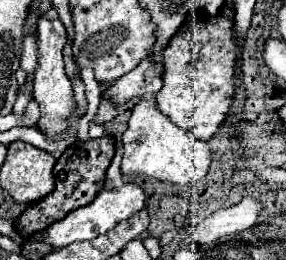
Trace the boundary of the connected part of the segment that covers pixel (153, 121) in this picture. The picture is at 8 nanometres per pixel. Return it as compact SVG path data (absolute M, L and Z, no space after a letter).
M152 96L142 98L140 104L134 106L132 116L128 120L128 128L122 134L122 164L120 172L124 176L146 176L162 182L170 182L182 188L190 188L194 182L200 182L210 166L210 146L192 138L188 132L170 122L156 108L156 100Z

